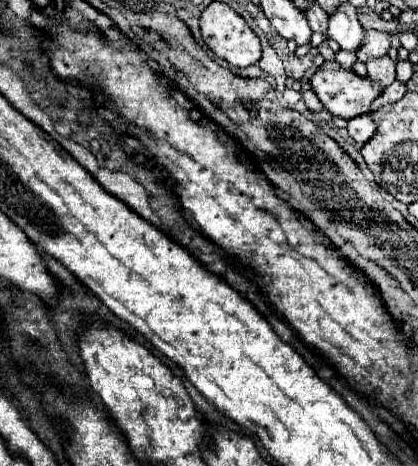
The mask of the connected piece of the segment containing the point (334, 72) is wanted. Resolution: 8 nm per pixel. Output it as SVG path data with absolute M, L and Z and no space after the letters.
M326 61L312 75L310 89L332 115L342 119L370 113L370 103L380 95L380 87L368 77L360 79L354 71L346 71L334 61Z

